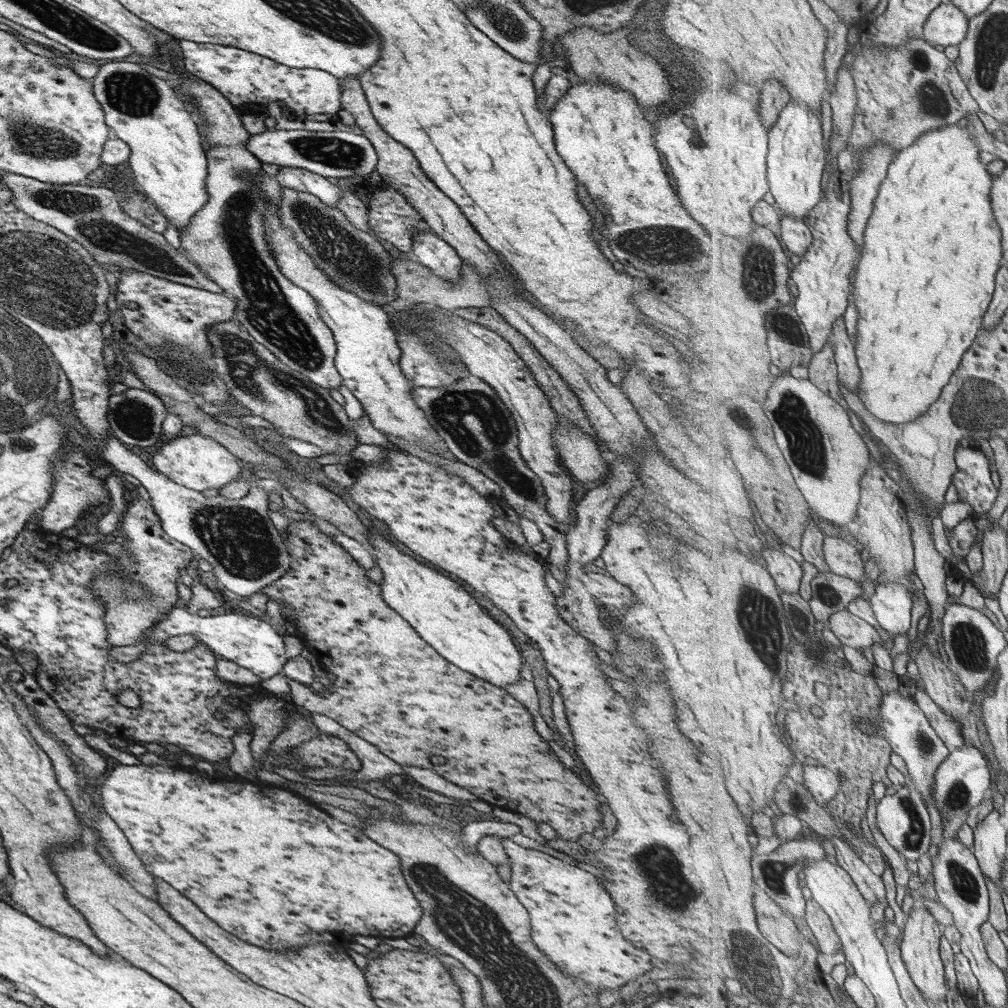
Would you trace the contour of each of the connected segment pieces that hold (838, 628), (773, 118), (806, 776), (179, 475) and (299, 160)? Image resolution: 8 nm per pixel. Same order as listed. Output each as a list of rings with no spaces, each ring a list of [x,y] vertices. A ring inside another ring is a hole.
[[[847,610],[835,612],[828,621],[832,632],[847,646],[855,649],[869,649],[881,642],[881,634],[866,620]]]
[[[772,78],[760,98],[760,113],[768,131],[777,124],[782,110],[792,101],[792,96],[780,80]]]
[[[802,766],[803,785],[815,798],[815,802],[825,809],[835,796],[839,796],[841,778],[825,766]]]
[[[193,433],[185,437],[173,438],[171,435],[162,437],[162,439],[164,443],[151,459],[153,468],[156,468],[157,472],[167,476],[175,484],[202,492],[208,488],[220,489],[228,482],[236,480],[242,473],[242,469],[237,466],[235,461],[237,458],[212,438]]]
[[[267,129],[263,133],[250,135],[245,146],[260,163],[302,168],[325,178],[369,175],[377,162],[376,152],[365,136],[342,130],[309,132]]]

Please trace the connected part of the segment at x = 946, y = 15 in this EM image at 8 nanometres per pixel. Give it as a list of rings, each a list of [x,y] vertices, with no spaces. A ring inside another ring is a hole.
[[[942,4],[928,17],[924,33],[931,45],[952,47],[968,37],[970,18],[957,5]]]

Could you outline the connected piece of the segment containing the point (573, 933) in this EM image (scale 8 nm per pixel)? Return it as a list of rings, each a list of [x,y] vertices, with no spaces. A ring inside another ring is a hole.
[[[509,837],[500,843],[510,866],[509,890],[529,912],[533,944],[561,972],[589,982],[589,988],[605,992],[632,982],[649,969],[650,956],[624,939],[615,926],[612,898],[592,874],[549,854],[523,848]]]

